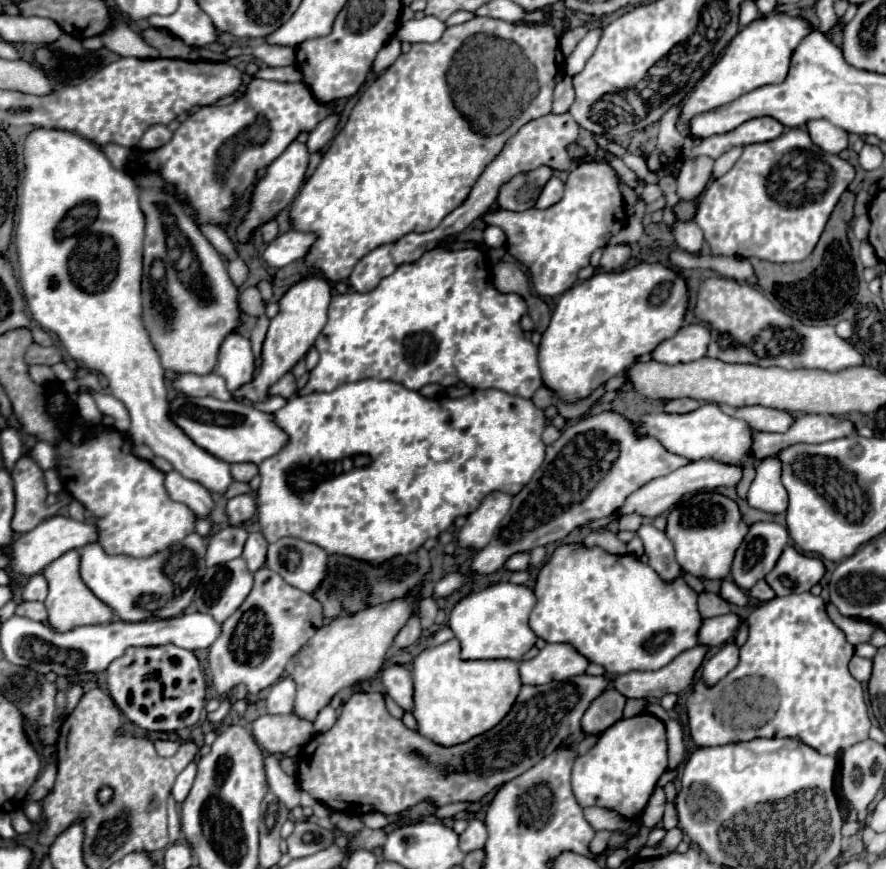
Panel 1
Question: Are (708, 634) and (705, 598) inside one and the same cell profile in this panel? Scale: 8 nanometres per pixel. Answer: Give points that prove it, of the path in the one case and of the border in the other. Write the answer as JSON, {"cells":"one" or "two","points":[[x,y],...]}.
{"cells":"two","points":[[703,620],[731,613]]}

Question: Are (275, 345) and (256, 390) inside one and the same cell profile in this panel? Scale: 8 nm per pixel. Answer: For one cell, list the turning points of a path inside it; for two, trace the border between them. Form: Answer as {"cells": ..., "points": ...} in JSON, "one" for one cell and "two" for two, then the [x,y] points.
{"cells":"one","points":[[273,368]]}

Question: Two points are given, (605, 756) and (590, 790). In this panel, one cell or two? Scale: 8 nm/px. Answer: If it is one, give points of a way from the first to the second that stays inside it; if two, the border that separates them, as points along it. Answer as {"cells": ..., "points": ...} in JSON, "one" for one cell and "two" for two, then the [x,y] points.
{"cells":"one","points":[[599,761]]}

